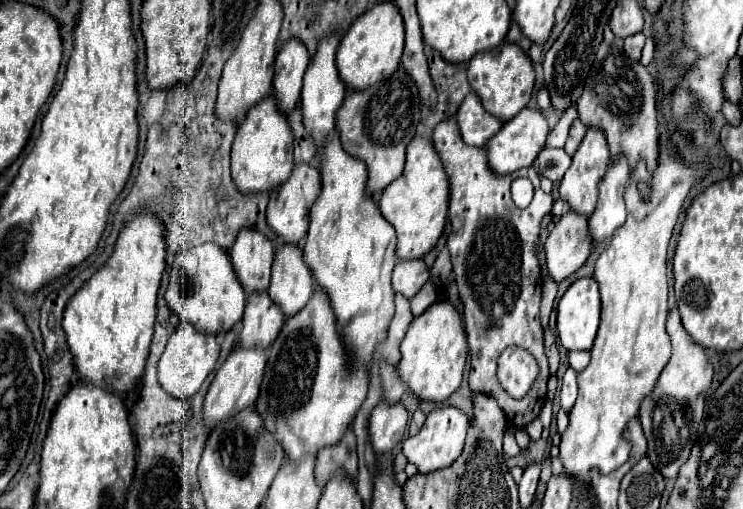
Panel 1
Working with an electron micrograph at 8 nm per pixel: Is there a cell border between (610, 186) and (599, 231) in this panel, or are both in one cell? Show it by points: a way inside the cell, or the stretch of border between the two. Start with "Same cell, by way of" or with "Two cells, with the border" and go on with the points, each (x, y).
Same cell, by way of (607, 227)

